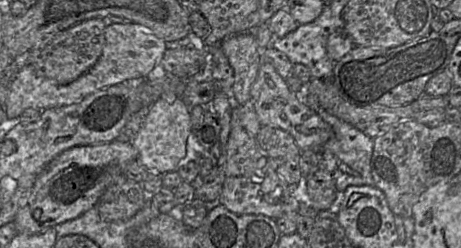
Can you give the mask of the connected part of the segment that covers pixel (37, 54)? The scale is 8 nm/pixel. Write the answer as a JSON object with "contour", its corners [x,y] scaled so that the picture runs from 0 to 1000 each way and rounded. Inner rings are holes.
{"contour":[[[197,73],[176,85],[95,161],[63,210],[61,254],[95,310],[141,343],[158,331],[189,290],[217,234],[228,177],[228,113],[223,73]]]}

